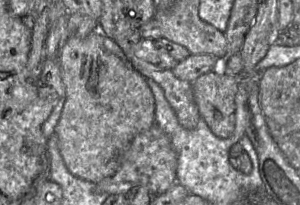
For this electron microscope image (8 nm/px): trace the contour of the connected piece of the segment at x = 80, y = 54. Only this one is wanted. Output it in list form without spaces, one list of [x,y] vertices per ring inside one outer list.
[[[98,30],[85,38],[69,37],[61,50],[59,63],[65,85],[63,109],[55,129],[60,153],[74,176],[97,184],[117,172],[132,141],[155,124],[154,95],[147,78],[127,61],[107,51],[104,36]]]

